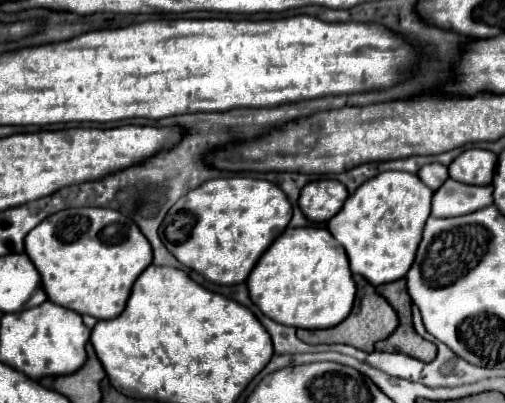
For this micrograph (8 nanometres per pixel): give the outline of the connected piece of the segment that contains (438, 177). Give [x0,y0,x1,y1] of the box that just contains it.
[418,163,448,191]

